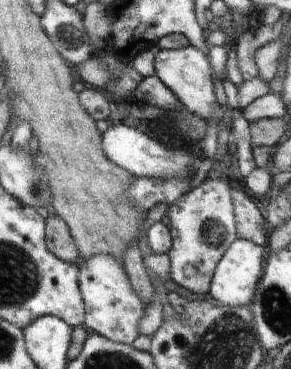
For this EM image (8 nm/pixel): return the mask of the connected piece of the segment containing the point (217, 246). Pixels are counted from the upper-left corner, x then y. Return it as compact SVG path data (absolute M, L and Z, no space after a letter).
M219 159L217 166L211 168L211 175L168 210L167 216L171 220L171 231L175 240L175 247L169 254L171 269L168 273L181 287L194 294L210 295L216 265L228 250L228 246L239 238L232 188L228 175L224 172L225 161Z

